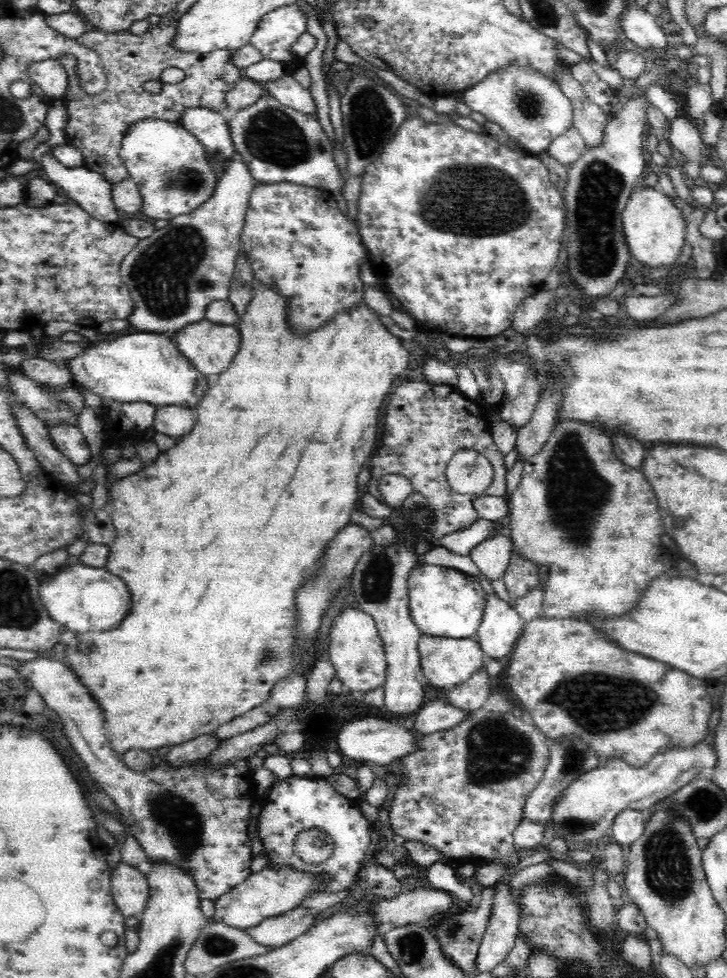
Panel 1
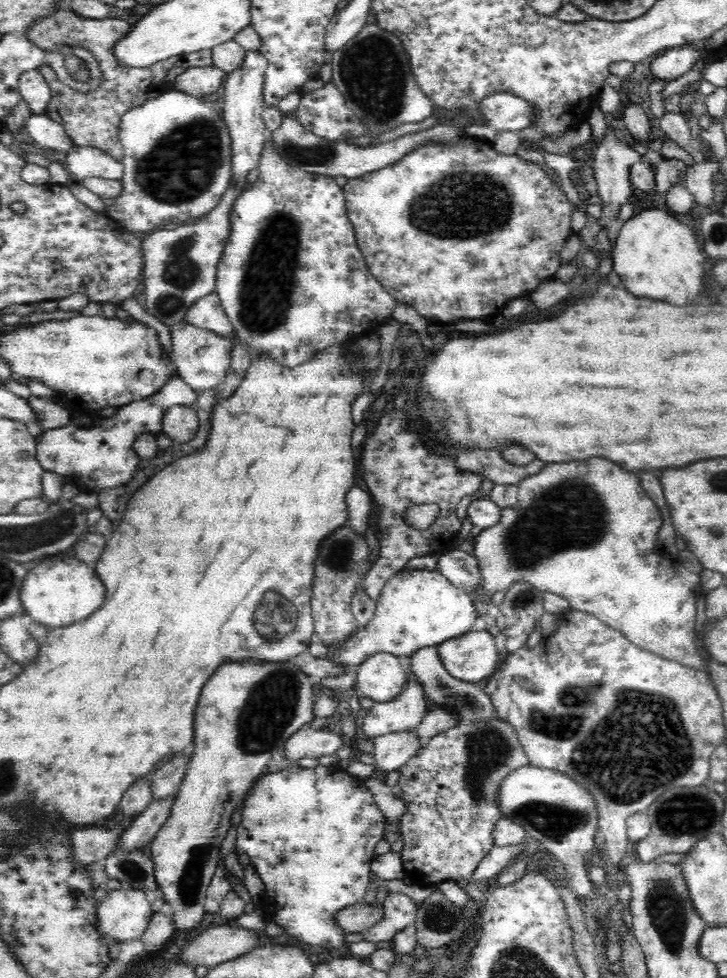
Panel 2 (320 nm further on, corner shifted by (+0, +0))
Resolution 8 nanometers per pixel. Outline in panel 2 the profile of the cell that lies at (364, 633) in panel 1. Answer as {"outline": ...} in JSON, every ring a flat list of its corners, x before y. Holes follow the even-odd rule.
{"outline":[[376,652,356,670,356,690,375,702,388,702,400,696,408,684,403,658,387,652]]}

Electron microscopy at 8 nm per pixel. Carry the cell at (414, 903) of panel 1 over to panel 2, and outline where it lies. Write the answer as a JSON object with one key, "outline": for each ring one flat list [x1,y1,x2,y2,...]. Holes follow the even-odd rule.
{"outline":[[360,902,336,912,335,923,346,933,359,932,373,927,384,916,384,908]]}

